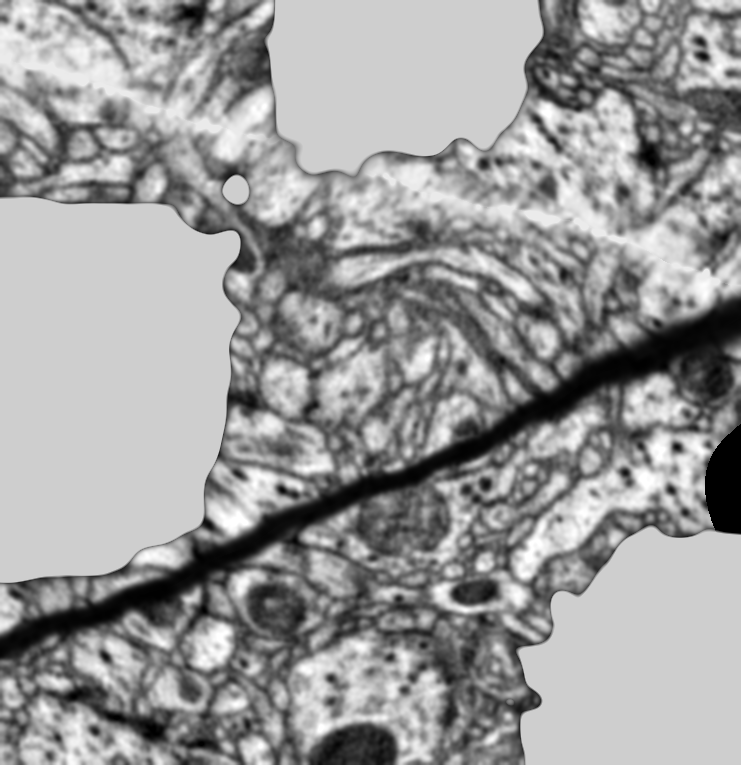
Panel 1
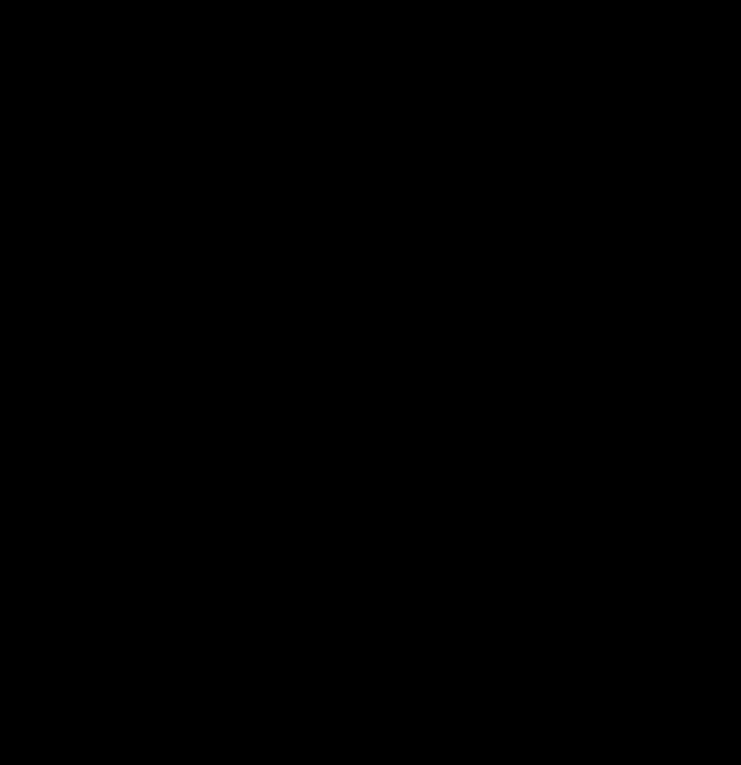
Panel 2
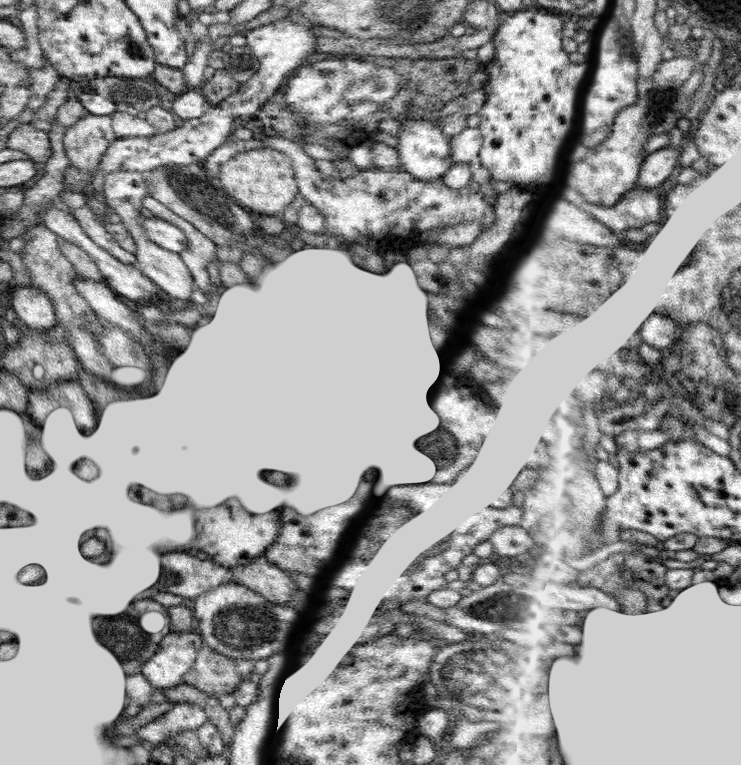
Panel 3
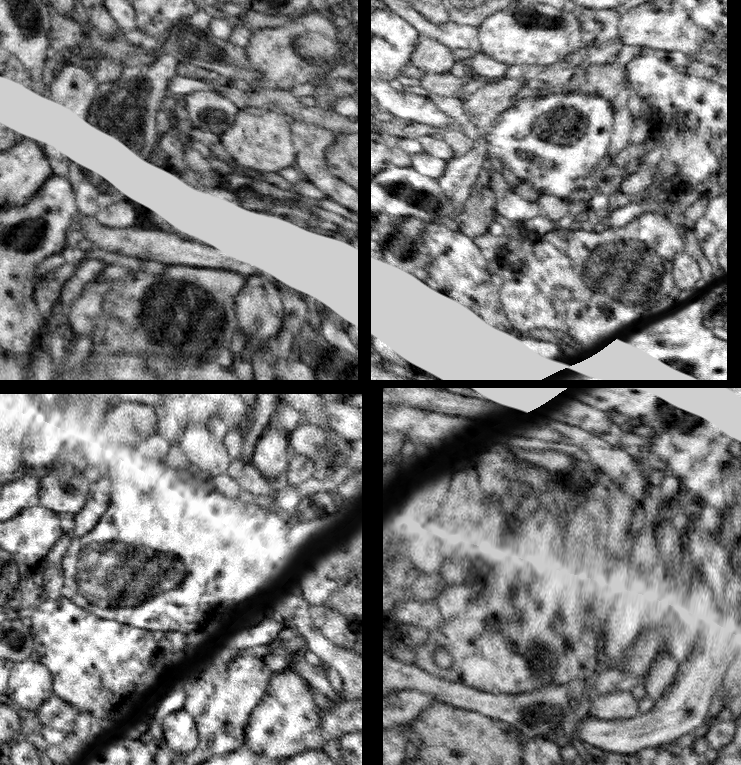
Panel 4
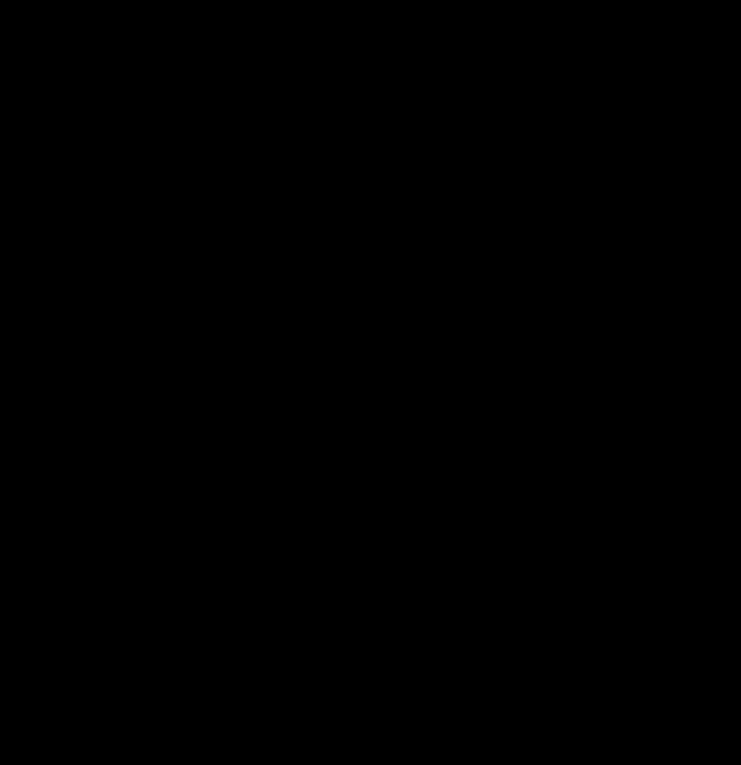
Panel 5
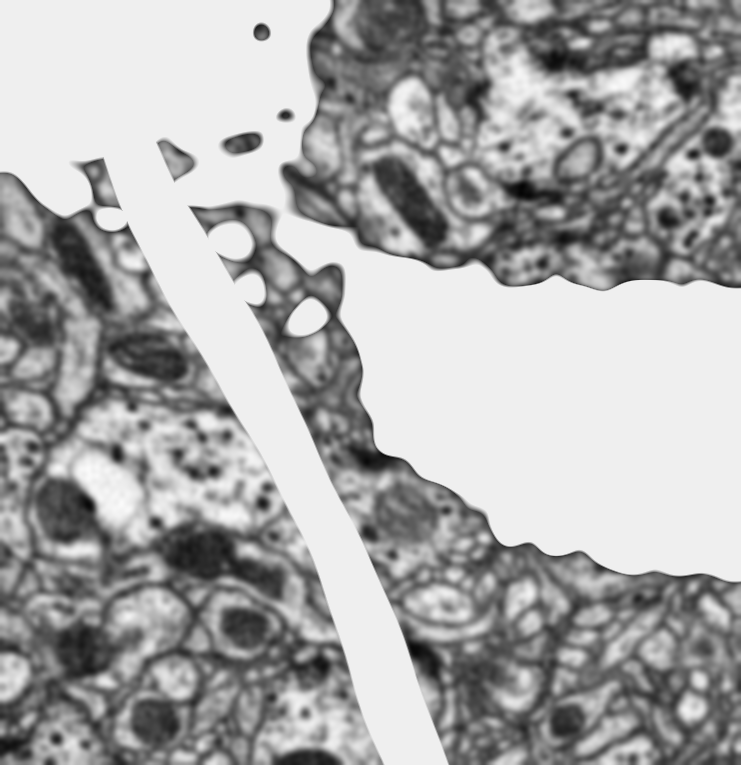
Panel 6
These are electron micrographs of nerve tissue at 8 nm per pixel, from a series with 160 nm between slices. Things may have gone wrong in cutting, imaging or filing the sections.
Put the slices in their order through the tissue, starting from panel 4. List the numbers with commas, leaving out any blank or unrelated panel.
4, 6, 1, 3

